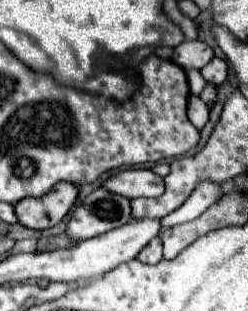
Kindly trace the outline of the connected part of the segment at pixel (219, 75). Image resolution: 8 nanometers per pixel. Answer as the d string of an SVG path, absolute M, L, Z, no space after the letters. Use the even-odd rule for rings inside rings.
M213 58L205 68L201 68L201 74L211 84L221 84L227 80L227 62L221 58Z

